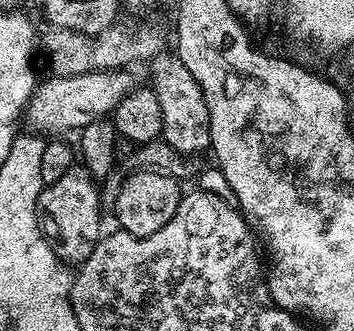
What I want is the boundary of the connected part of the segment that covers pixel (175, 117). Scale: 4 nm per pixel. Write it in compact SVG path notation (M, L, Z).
M174 53L154 56L149 67L151 79L149 82L154 88L156 97L160 97L160 113L164 113L161 138L182 155L194 157L199 154L197 151L205 152L210 146L208 105L204 101L204 93L196 81L196 77L192 77L192 73L188 73L184 61L180 61L177 54Z

